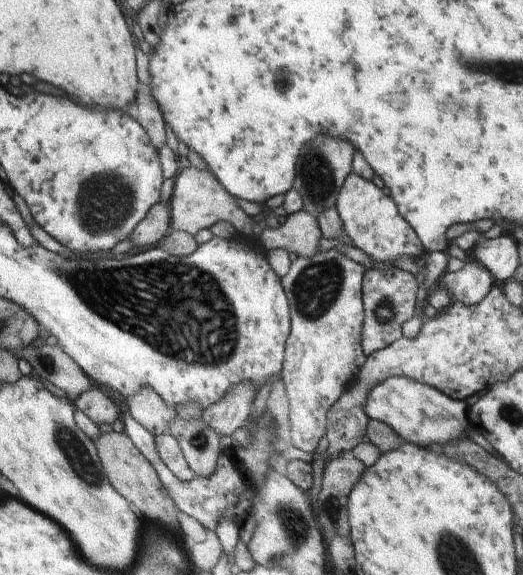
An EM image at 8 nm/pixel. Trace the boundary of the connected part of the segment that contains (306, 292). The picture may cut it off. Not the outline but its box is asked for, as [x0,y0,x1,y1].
[281,250,366,454]

